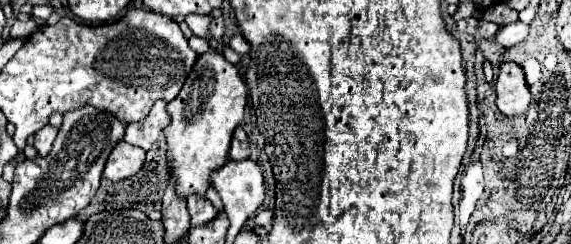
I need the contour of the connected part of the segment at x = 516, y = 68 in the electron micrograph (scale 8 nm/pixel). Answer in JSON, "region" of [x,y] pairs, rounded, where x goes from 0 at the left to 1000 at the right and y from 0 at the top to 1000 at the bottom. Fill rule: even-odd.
{"region":[[[881,254],[874,270],[874,320],[867,369],[870,369],[870,443],[884,475],[916,467],[930,418],[919,303],[912,270],[902,254]]]}

